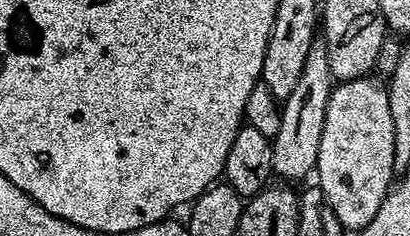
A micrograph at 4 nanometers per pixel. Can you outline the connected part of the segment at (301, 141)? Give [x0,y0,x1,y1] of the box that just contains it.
[272,38,335,182]

